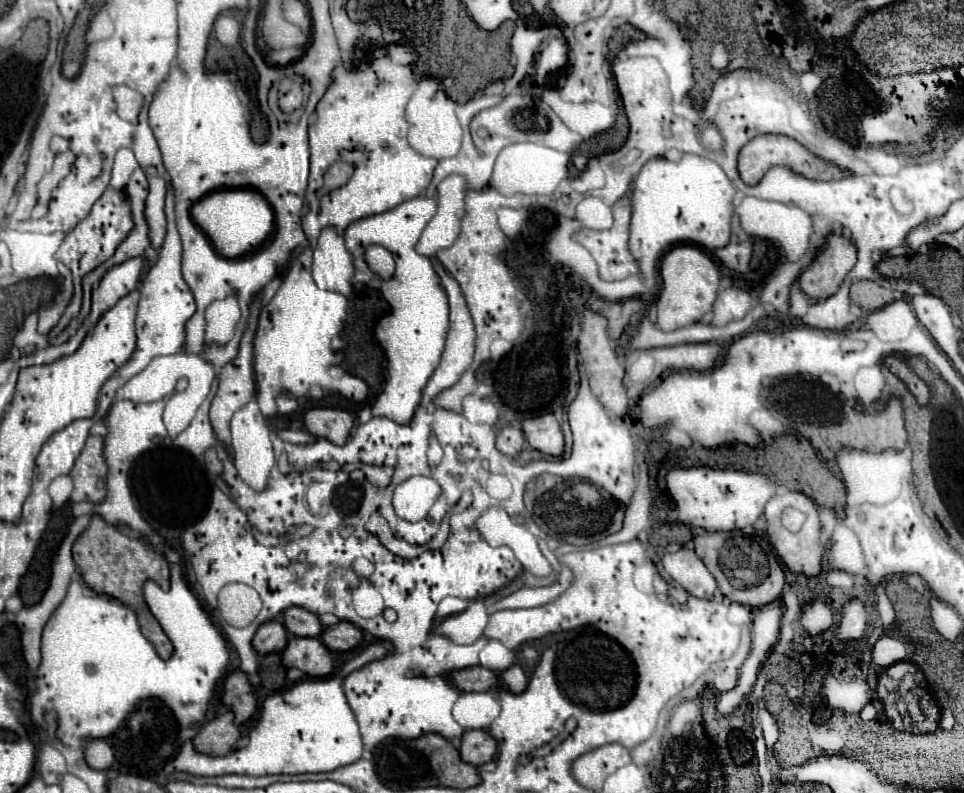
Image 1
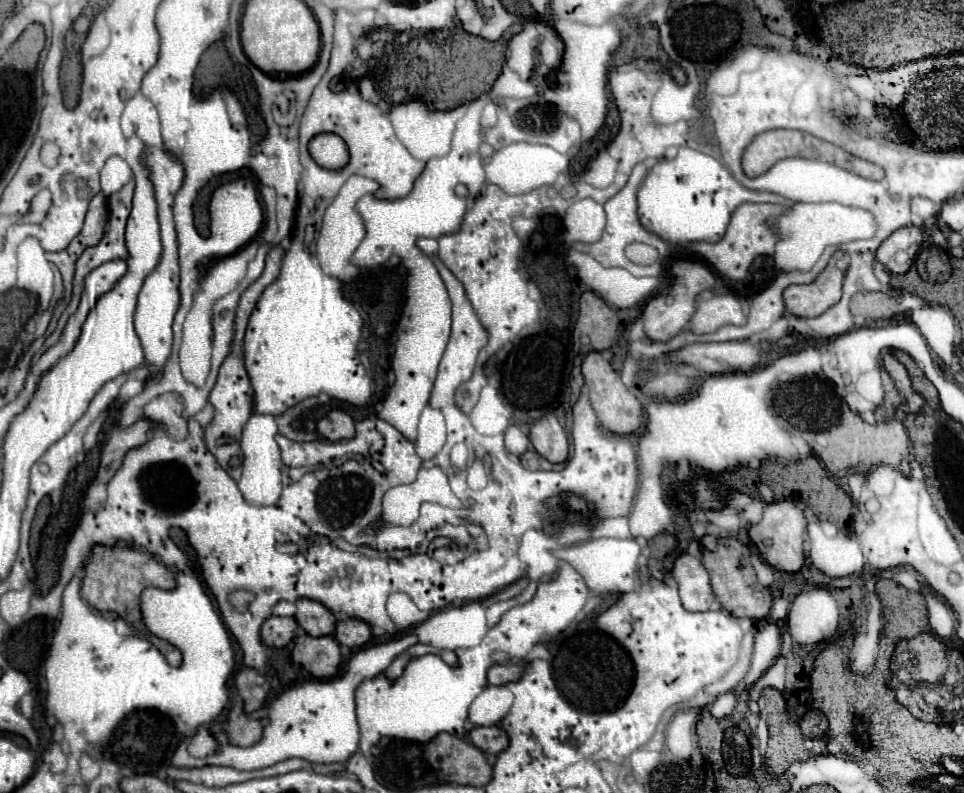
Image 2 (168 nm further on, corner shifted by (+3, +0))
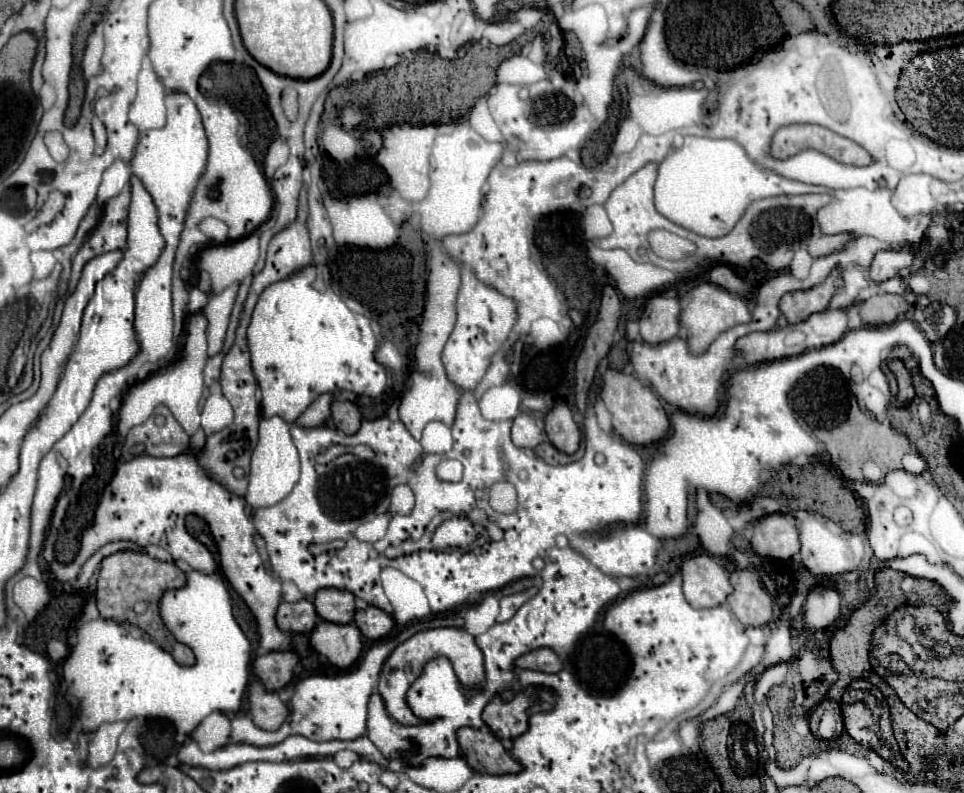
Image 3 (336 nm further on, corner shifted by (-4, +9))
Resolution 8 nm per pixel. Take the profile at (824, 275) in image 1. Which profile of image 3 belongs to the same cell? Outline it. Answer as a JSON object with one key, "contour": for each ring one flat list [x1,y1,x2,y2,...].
{"contour":[[835,270,835,274,831,274,831,278,827,278,827,282,821,282,819,286,815,286,811,290,785,294,779,302,779,310,787,318,787,324,797,324,797,322,807,320,815,312,823,312,837,288,835,286,837,276,839,276,839,272]]}

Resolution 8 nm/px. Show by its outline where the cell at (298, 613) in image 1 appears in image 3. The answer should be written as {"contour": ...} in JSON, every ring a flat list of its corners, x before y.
{"contour":[[325,588,317,592,315,608,317,614,327,622,349,624,355,616,355,596,347,590]]}

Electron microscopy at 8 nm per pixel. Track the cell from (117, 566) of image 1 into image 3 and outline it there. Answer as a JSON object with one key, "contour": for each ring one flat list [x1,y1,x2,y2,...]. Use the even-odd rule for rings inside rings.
{"contour":[[117,552,103,560,99,580,97,580,97,608,99,614,107,620,115,622,129,622,143,632,149,634,149,638,165,652,169,652,177,664,191,666,195,662,195,656,189,646,183,646,173,638,173,634,165,628,159,616,159,600,167,590,183,588,185,586,185,574,173,564,173,562,161,562,155,558,149,558,143,552],[139,604,145,606,143,612,139,612]]}

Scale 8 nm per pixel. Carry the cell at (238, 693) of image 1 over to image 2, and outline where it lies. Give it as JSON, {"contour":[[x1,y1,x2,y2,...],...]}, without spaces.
{"contour":[[248,667,240,669,234,675,234,687,244,701,244,711,246,713,258,711,264,705,268,689,270,689,266,677,260,675,256,669,248,669]]}

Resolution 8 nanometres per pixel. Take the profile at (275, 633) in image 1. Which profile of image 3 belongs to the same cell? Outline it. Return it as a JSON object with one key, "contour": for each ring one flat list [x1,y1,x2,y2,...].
{"contour":[[309,600,281,602,277,610,277,626,283,632,311,632,319,622,315,604]]}

